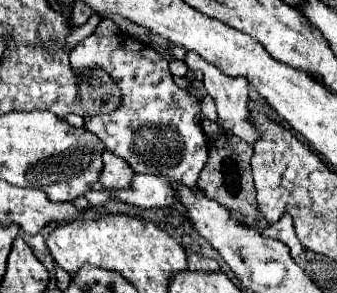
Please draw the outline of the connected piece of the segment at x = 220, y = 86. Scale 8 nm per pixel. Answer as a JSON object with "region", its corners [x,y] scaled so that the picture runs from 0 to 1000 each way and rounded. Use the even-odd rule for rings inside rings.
{"region":[[[555,177],[555,198],[549,198],[549,218],[561,225],[561,239],[591,239],[602,246],[602,287],[614,300],[614,314],[632,328],[638,355],[644,355],[644,382],[650,382],[650,410],[656,410],[656,437],[703,471],[715,471],[721,485],[733,491],[757,491],[763,471],[769,471],[769,444],[757,437],[757,423],[739,410],[739,369],[733,369],[733,348],[739,348],[739,314],[733,314],[733,280],[727,266],[680,266],[674,253],[662,253],[644,225],[608,212],[591,184],[573,184],[573,177]]]}

